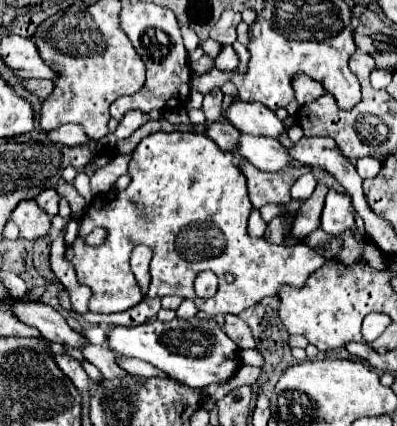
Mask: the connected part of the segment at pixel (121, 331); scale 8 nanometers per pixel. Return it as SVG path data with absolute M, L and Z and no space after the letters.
M175 317L169 323L143 323L137 327L111 327L109 347L121 355L137 357L153 367L165 371L171 379L185 383L193 389L203 389L209 385L227 383L241 363L241 347L231 341L231 337L219 327L215 319L179 319Z

